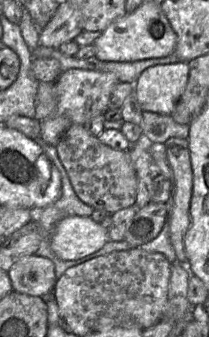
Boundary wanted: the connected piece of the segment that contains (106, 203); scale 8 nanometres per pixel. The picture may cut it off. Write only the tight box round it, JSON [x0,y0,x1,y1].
[56,124,137,215]

